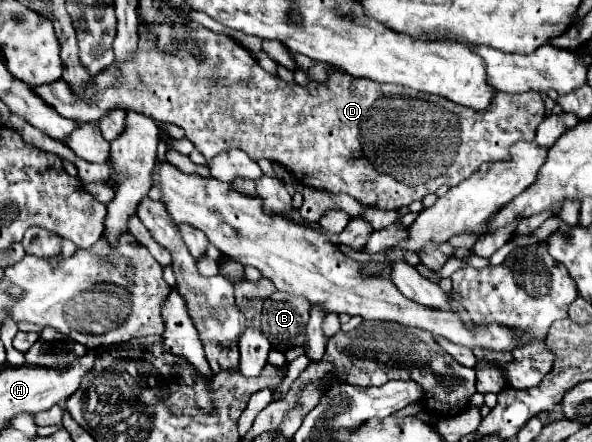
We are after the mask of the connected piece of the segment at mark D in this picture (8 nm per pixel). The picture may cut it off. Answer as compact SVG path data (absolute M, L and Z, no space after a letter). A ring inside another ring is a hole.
M188 21L186 27L196 33L194 41L200 47L202 59L196 59L196 55L184 47L184 39L178 37L174 37L178 47L168 51L158 49L158 35L142 23L136 53L126 61L114 61L106 67L106 71L94 75L86 83L82 95L76 95L64 79L34 91L62 117L76 121L98 121L114 107L124 107L126 111L132 109L160 123L174 123L182 127L186 139L190 139L206 159L212 159L228 149L242 149L254 161L268 159L288 167L290 173L306 187L328 193L346 193L362 205L376 209L406 207L412 201L420 201L428 193L436 193L440 185L458 185L476 173L482 163L506 161L510 157L508 149L516 141L534 141L536 127L546 117L538 91L528 91L526 95L496 91L494 103L490 103L486 111L470 111L468 107L458 107L448 99L424 91L414 91L402 85L382 85L370 79L356 79L344 71L330 75L330 83L314 83L312 79L308 85L298 85L294 81L286 83L278 75L266 73L248 49L232 37L216 35L196 21Z

